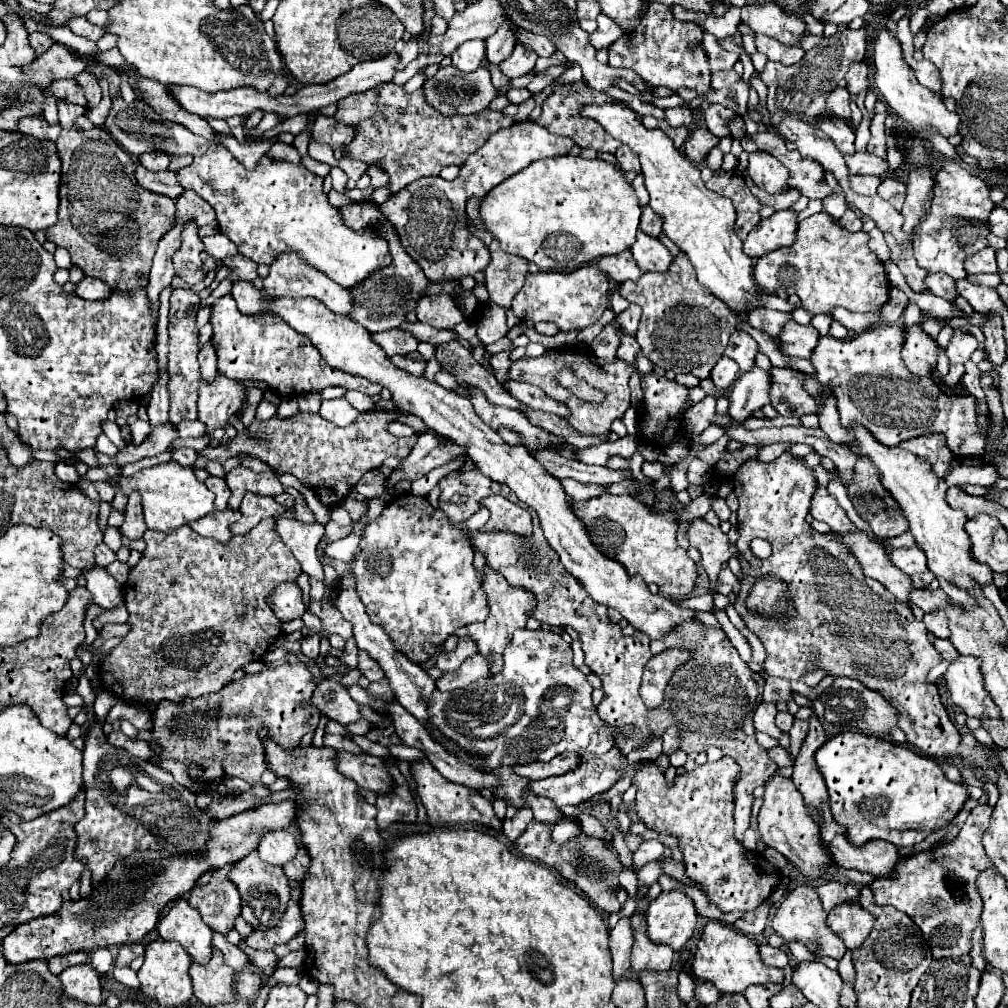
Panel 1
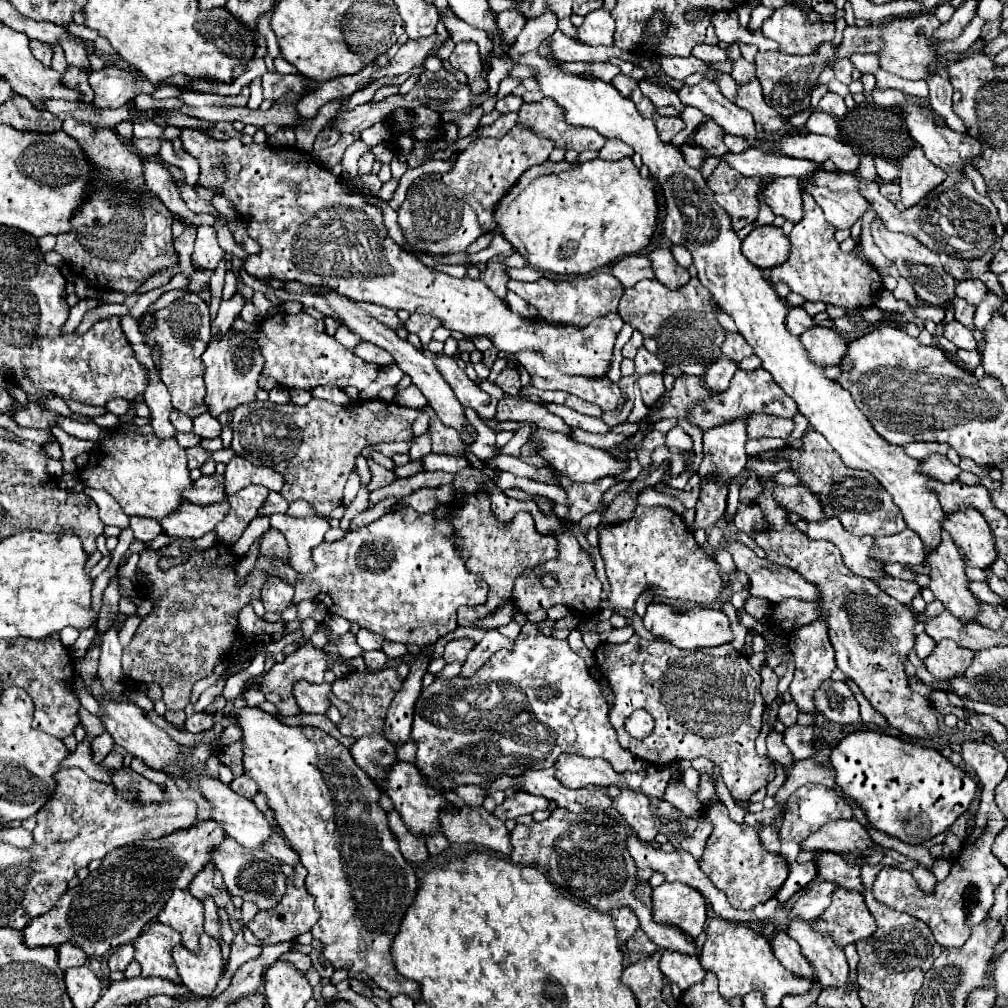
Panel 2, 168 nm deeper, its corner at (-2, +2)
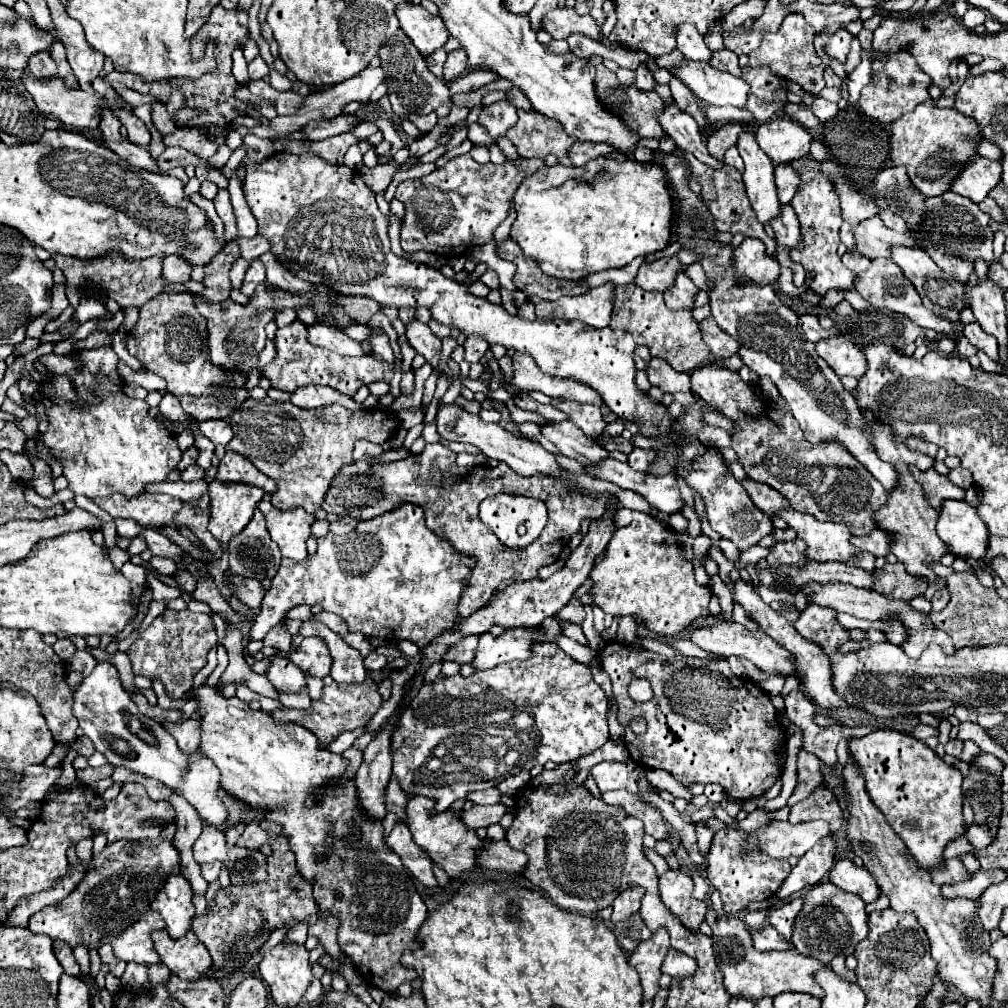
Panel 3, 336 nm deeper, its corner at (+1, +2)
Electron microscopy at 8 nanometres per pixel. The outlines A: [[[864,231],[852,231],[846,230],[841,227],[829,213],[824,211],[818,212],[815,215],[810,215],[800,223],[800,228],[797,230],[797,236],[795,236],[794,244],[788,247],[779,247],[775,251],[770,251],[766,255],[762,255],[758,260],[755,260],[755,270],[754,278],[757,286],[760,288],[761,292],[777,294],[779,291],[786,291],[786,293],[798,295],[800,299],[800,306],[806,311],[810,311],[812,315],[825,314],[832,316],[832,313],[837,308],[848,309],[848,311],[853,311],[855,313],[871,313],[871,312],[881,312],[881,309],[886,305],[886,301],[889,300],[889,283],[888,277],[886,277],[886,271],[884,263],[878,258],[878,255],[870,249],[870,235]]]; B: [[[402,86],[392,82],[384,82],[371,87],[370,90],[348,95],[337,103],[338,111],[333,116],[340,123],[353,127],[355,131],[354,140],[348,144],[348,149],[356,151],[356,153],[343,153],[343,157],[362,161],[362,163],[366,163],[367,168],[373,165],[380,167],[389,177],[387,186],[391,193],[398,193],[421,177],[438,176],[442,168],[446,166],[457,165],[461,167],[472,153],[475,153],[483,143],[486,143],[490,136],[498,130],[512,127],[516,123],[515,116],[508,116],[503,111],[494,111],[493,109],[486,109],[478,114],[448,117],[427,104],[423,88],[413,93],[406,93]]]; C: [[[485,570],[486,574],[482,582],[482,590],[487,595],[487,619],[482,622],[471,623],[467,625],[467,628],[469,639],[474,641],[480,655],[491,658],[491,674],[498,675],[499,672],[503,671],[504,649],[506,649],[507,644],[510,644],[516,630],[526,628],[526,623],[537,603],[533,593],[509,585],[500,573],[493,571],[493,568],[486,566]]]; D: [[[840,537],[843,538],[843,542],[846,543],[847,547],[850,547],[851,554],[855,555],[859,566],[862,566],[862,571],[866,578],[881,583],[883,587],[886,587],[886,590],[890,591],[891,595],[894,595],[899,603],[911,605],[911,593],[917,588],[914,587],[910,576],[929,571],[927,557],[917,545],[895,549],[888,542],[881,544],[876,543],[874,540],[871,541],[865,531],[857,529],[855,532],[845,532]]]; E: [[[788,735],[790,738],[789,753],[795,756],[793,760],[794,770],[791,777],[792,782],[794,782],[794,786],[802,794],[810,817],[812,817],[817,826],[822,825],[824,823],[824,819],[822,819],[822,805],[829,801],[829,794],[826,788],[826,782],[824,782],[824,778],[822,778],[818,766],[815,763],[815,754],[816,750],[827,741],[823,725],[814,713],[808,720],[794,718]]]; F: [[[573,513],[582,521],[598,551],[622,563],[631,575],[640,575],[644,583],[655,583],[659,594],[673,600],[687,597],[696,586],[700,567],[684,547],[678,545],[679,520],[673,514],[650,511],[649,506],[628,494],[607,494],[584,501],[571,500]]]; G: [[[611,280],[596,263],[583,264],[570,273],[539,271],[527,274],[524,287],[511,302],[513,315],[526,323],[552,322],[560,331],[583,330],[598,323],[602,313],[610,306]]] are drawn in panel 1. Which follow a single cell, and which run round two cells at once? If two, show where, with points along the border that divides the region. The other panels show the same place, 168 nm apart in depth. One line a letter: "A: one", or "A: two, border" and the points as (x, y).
A: one
B: one
C: one
D: two, border (883, 544), (882, 546), (886, 550), (886, 555), (890, 562), (909, 576)
E: two, border (808, 720), (808, 730), (796, 755)
F: one
G: one

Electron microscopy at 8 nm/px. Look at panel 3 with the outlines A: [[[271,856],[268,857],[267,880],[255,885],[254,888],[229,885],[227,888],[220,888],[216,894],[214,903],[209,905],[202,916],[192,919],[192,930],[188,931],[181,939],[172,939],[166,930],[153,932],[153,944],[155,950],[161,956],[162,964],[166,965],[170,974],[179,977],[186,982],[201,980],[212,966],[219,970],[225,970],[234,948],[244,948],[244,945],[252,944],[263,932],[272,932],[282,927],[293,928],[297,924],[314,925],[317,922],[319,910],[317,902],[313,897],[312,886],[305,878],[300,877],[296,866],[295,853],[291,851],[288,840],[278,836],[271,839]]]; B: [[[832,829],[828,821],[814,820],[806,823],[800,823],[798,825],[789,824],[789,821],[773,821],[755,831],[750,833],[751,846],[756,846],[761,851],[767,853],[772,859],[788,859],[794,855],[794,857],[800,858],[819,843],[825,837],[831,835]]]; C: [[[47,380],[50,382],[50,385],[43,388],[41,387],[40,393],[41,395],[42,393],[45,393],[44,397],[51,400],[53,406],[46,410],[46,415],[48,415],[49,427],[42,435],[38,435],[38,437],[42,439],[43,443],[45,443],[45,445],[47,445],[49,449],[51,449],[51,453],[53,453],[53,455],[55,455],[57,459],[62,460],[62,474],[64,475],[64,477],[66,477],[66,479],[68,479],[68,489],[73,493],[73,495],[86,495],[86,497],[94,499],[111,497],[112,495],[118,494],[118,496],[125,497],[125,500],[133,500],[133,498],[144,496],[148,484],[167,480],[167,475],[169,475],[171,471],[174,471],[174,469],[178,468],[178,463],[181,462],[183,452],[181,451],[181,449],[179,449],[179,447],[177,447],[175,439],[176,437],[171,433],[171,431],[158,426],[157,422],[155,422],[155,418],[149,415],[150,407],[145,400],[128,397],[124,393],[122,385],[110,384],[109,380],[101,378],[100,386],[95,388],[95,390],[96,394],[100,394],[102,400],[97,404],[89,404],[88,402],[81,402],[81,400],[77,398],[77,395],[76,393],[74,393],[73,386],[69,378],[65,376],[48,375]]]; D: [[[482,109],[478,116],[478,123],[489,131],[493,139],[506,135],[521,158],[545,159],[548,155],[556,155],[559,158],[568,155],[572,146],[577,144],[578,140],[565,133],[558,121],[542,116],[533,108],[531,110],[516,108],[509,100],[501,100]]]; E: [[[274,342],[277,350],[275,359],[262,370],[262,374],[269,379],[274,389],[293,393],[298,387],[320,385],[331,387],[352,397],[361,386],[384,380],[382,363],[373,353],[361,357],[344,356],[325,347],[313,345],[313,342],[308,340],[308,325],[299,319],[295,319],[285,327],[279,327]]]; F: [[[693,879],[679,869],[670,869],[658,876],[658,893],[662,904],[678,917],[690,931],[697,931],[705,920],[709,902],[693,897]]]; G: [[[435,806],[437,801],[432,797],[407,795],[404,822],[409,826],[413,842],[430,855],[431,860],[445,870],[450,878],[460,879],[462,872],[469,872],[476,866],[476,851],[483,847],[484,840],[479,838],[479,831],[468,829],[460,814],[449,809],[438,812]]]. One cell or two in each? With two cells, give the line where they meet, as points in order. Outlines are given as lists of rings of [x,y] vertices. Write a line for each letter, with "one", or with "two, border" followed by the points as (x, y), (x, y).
A: two, border (192, 929), (208, 951), (212, 965)
B: one
C: one
D: two, border (518, 108), (517, 119), (505, 132), (506, 134)
E: one
F: one
G: one

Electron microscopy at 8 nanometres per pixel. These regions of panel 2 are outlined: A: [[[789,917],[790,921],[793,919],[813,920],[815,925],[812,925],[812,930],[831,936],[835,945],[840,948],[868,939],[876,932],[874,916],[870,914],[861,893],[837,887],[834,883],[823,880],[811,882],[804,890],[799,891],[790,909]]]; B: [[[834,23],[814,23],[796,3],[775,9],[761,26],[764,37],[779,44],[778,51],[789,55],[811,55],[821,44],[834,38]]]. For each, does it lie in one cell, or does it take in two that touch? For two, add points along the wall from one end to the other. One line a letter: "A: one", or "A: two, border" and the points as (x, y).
A: two, border (837, 887), (831, 893), (829, 905), (813, 920)
B: one

